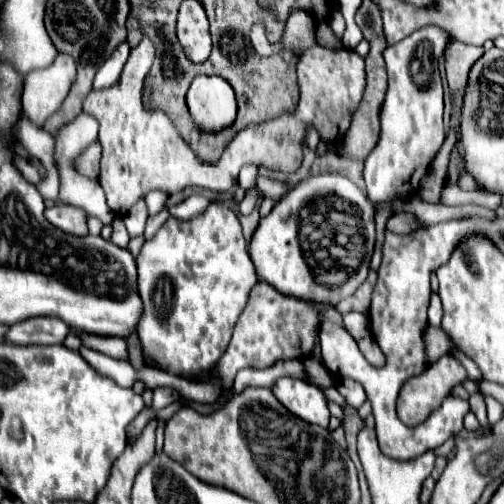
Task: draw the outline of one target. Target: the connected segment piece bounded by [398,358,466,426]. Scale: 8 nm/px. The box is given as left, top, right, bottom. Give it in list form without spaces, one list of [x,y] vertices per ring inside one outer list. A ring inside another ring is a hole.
[[[440,358],[438,362],[434,362],[432,366],[428,366],[422,374],[412,376],[404,382],[400,396],[398,396],[398,418],[406,424],[406,426],[418,426],[420,422],[424,422],[434,410],[440,408],[442,400],[448,396],[448,392],[460,384],[466,378],[466,370],[460,368],[460,362],[454,362],[454,358]]]

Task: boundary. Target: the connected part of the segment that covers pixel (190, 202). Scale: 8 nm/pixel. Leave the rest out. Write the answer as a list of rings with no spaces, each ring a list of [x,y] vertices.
[[[190,196],[184,202],[172,206],[170,208],[170,214],[176,216],[176,218],[180,218],[180,220],[190,220],[190,218],[206,212],[208,206],[210,206],[210,200],[208,198],[204,198],[204,196]]]

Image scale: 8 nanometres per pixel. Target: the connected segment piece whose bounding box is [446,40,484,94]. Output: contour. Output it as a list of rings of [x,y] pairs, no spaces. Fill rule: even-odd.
[[[452,40],[452,46],[448,46],[448,54],[446,54],[446,72],[448,72],[448,84],[452,94],[458,88],[460,90],[466,88],[468,70],[472,62],[476,62],[476,58],[480,58],[482,54],[484,54],[484,48],[468,46],[468,44]]]

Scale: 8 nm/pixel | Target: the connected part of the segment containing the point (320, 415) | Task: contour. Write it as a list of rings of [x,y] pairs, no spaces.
[[[280,378],[272,386],[272,392],[298,418],[328,428],[330,412],[326,406],[326,396],[320,388],[296,378]]]

